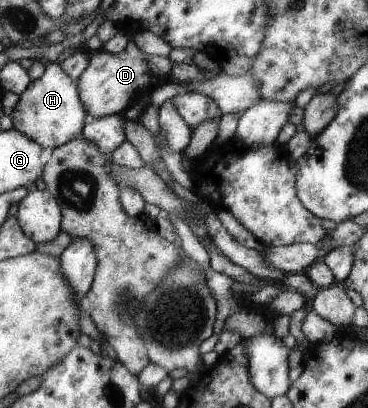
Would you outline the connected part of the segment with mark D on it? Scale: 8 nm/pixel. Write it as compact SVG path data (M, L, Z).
M128 43L117 54L98 49L89 59L86 69L77 77L79 100L85 109L85 123L106 114L123 113L132 99L151 90L148 63L134 43Z

